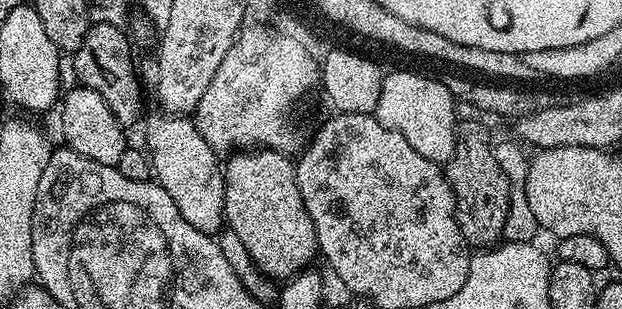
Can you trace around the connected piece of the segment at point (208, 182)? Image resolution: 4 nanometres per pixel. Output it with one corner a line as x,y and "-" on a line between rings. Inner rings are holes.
163,110
157,111
157,116
149,115
148,133
145,134
144,140
146,151
152,161
152,170
154,173
155,183
162,186
162,190
166,190
166,194
170,194
170,198
174,198
174,206
178,206
178,214
182,214
182,218
186,218
186,222
190,222
190,226
194,226
194,230
202,230
209,234
216,234
221,227
225,227
224,219
224,174
222,171
222,160
216,151
210,146
210,142
206,142
206,138
202,138
202,134
198,131
195,123
187,115
169,114

